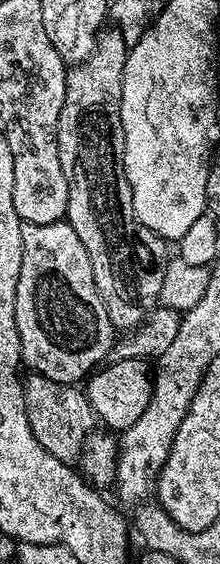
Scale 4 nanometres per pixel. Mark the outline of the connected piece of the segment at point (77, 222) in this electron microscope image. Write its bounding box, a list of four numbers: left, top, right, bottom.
[57,29,171,329]

